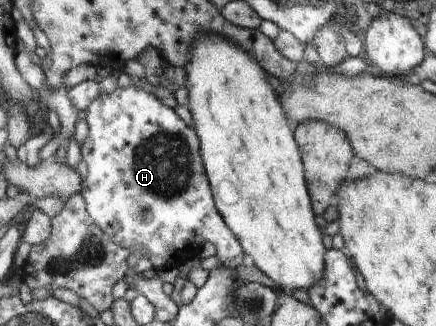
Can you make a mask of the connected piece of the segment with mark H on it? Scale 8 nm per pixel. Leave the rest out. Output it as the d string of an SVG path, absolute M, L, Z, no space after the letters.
M132 83L125 89L117 87L112 93L93 100L86 109L85 120L89 135L80 145L80 152L87 163L87 175L83 178L81 194L91 219L111 241L127 249L136 246L146 251L130 255L130 273L178 268L191 257L191 251L203 243L211 243L215 247L224 267L236 268L247 262L241 241L231 231L214 202L209 176L199 155L197 132L187 127L173 109L165 107L152 91L139 89Z

